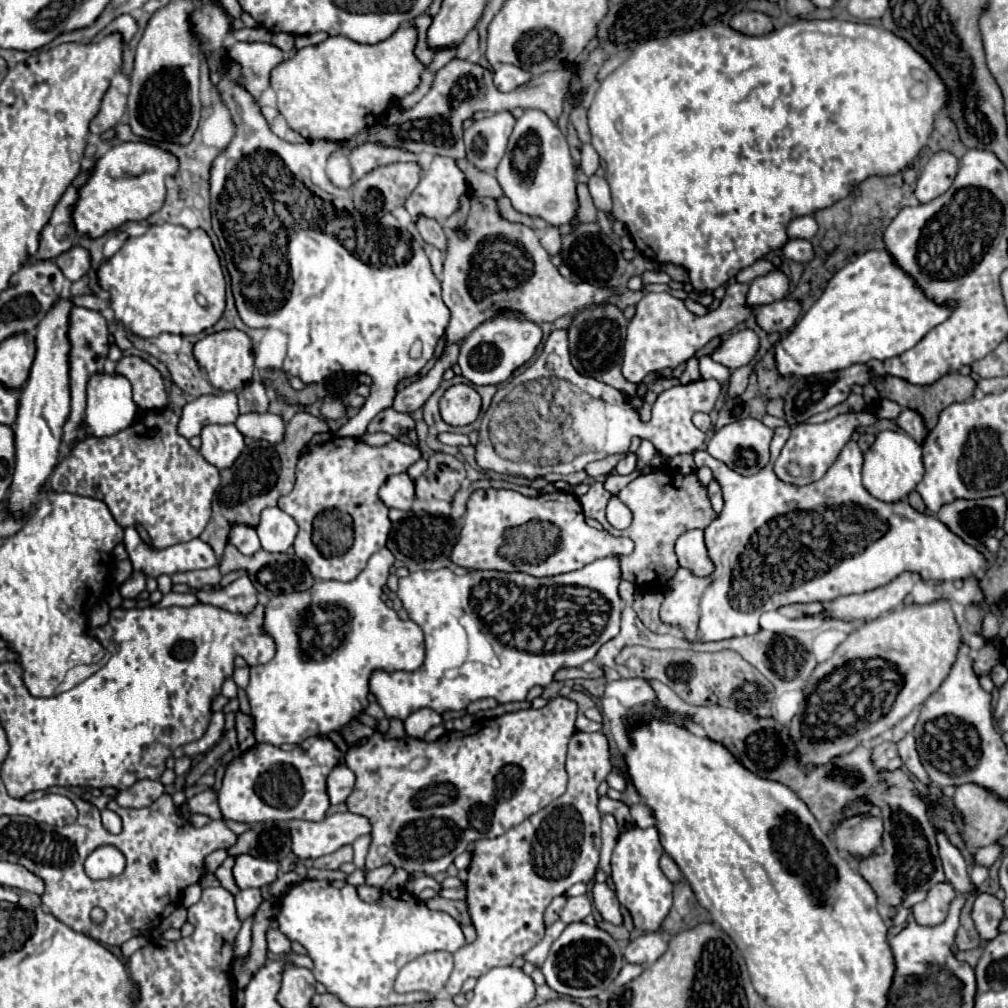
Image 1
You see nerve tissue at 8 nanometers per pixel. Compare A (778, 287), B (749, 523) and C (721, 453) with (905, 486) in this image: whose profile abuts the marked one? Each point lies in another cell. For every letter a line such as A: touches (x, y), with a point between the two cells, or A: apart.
A: apart
B: touches (869, 492)
C: apart

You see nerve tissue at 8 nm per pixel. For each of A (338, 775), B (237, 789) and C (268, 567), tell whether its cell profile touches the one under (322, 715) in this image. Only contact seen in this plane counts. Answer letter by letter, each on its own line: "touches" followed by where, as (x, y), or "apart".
A: apart
B: touches (311, 735)
C: touches (292, 592)

